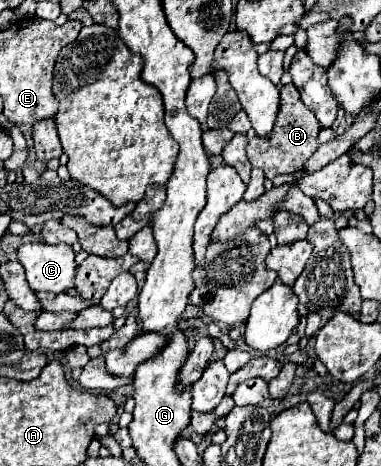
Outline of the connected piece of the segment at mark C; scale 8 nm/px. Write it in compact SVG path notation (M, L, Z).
M26 242L18 248L18 262L24 266L26 280L34 292L56 292L56 294L60 294L60 292L72 290L76 268L78 268L74 258L76 258L76 254L74 254L72 246L68 246L68 244L50 246L44 242Z

